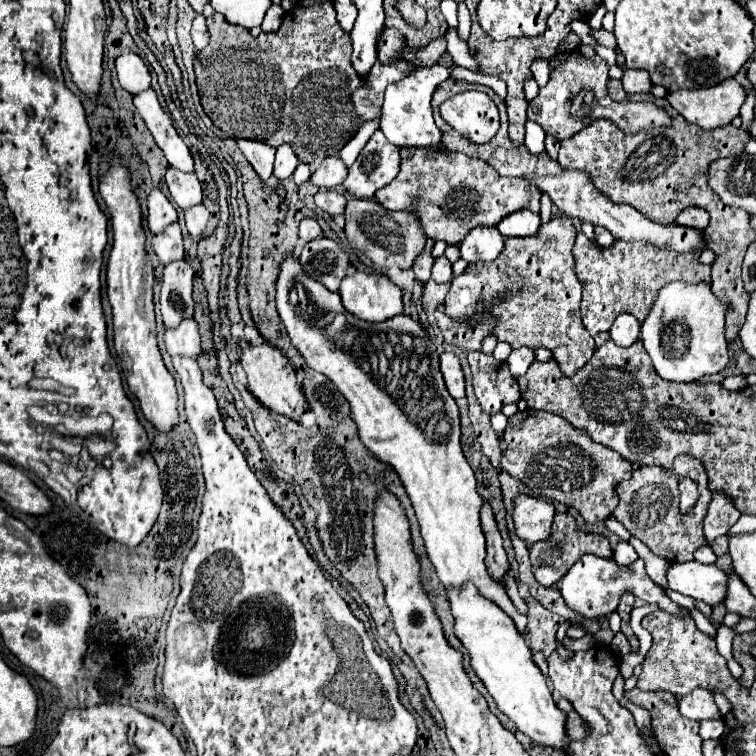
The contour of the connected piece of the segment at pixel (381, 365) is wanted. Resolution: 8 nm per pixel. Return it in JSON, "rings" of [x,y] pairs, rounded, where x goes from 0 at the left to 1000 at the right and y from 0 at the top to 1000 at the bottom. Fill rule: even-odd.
{"rings":[[[381,336],[370,349],[370,362],[365,370],[365,407],[381,437],[381,444],[389,460],[402,471],[405,481],[413,489],[426,492],[431,500],[437,500],[444,508],[444,513],[452,519],[452,524],[460,529],[463,553],[474,563],[474,577],[481,593],[492,598],[497,608],[516,614],[516,619],[526,627],[545,664],[545,672],[550,677],[550,688],[556,693],[556,709],[561,714],[563,733],[569,743],[574,746],[582,770],[587,775],[606,775],[619,767],[627,770],[635,786],[643,788],[646,794],[653,794],[680,820],[683,831],[696,839],[698,817],[683,807],[669,780],[648,765],[643,746],[640,746],[640,735],[643,735],[640,717],[643,714],[635,698],[638,659],[630,651],[627,622],[622,619],[608,593],[606,537],[601,526],[595,526],[595,521],[590,519],[585,492],[582,492],[579,466],[566,439],[537,415],[526,415],[503,429],[474,423],[471,418],[455,410],[450,399],[450,389],[437,386],[431,378],[405,365],[402,354],[394,349],[389,336]],[[474,447],[500,447],[500,471],[489,471],[484,466],[484,455],[471,455]]]}

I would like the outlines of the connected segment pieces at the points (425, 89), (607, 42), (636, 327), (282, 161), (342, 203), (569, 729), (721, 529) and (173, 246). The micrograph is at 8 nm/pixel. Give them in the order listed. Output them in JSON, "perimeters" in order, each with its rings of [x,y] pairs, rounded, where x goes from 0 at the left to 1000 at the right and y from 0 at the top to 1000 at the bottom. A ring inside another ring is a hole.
{"perimeters":[[[[569,87],[569,90],[553,90],[545,95],[540,103],[521,108],[511,116],[508,122],[508,138],[505,138],[505,156],[503,156],[503,169],[508,180],[521,190],[521,193],[571,193],[579,190],[585,177],[579,167],[574,164],[571,156],[571,143],[569,132],[582,108],[595,103],[595,90],[587,87]]],[[[794,37],[794,40],[780,40],[780,45],[786,48],[786,53],[788,53],[794,61],[810,63],[812,69],[817,66],[817,63],[815,63],[815,50],[812,50],[812,45],[810,45],[810,42],[802,42],[799,37]]],[[[820,415],[807,434],[807,447],[815,458],[836,458],[847,447],[847,426],[833,415]]],[[[370,190],[365,198],[365,214],[362,214],[362,233],[368,238],[378,238],[386,233],[386,228],[394,220],[394,209],[384,190]]],[[[423,251],[418,259],[418,272],[426,275],[429,280],[434,280],[437,286],[447,286],[447,283],[455,283],[455,275],[458,275],[458,262],[444,254],[444,251]]],[[[762,942],[749,944],[749,974],[754,979],[772,979],[772,974],[775,974],[772,955],[767,952],[767,947]]],[[[952,651],[942,653],[942,664],[937,669],[937,680],[931,685],[931,709],[942,717],[950,709],[958,709],[971,690],[979,685],[979,677],[971,672],[971,664]]],[[[235,294],[225,296],[225,302],[214,304],[214,310],[206,310],[201,315],[201,331],[214,349],[222,349],[228,344],[243,344],[241,310]]]]}

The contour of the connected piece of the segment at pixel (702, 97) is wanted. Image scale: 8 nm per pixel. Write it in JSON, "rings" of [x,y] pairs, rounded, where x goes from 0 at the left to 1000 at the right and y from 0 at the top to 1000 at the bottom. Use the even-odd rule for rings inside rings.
{"rings":[[[963,103],[942,116],[926,119],[897,119],[881,124],[881,132],[892,146],[897,146],[913,164],[931,172],[963,167],[979,148],[987,132],[981,111]]]}

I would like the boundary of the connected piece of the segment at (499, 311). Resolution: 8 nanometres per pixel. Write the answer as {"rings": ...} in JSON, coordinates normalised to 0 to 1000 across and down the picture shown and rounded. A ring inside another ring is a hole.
{"rings":[[[751,286],[730,288],[728,294],[717,296],[706,312],[669,315],[667,331],[653,347],[648,349],[627,347],[614,357],[614,362],[598,368],[598,378],[587,397],[587,415],[616,431],[630,431],[635,418],[630,415],[630,405],[632,397],[638,397],[648,418],[656,423],[651,442],[659,447],[659,452],[672,452],[677,460],[690,460],[690,458],[725,460],[733,476],[741,481],[743,495],[749,500],[759,497],[762,489],[767,489],[772,481],[780,479],[788,463],[783,444],[775,442],[767,423],[770,376],[759,362],[759,336],[757,336],[759,315],[762,315],[762,302],[757,299],[757,291]]]}

